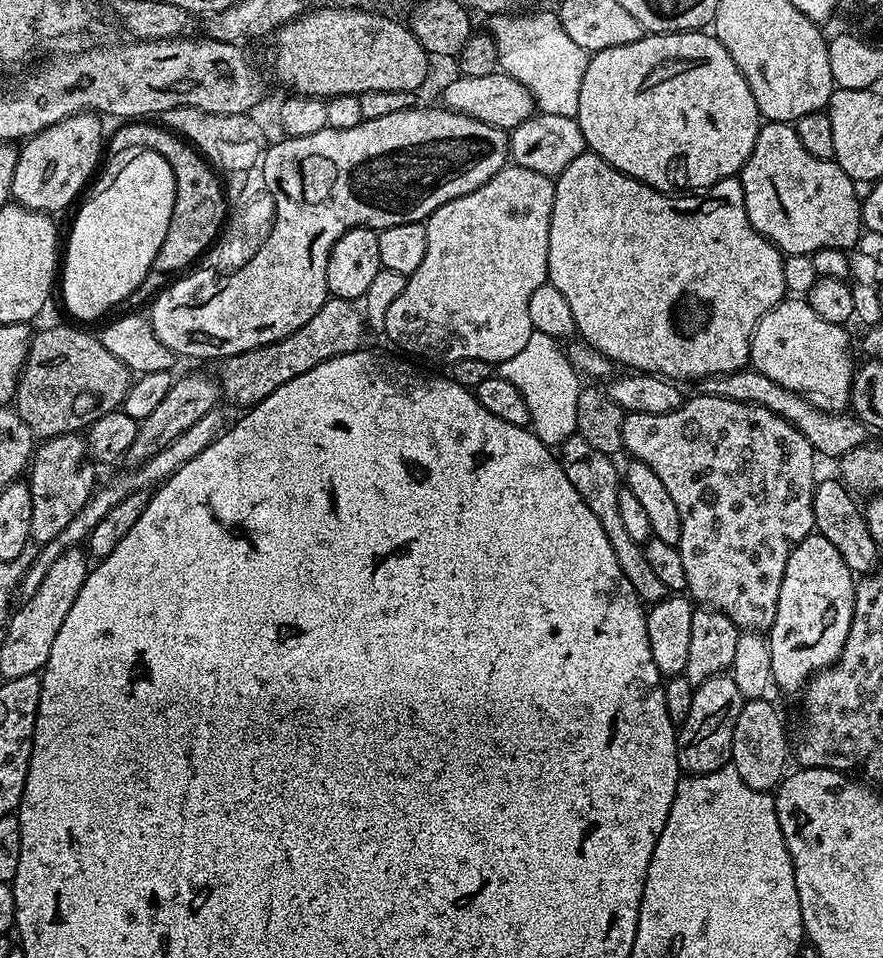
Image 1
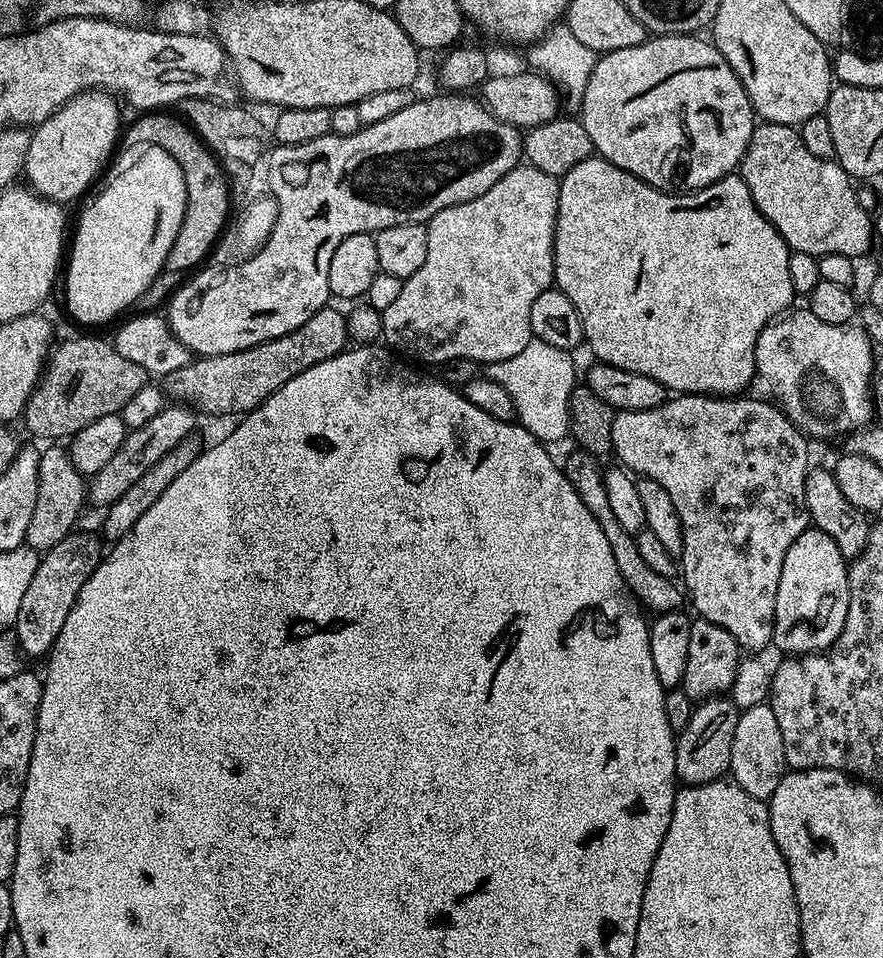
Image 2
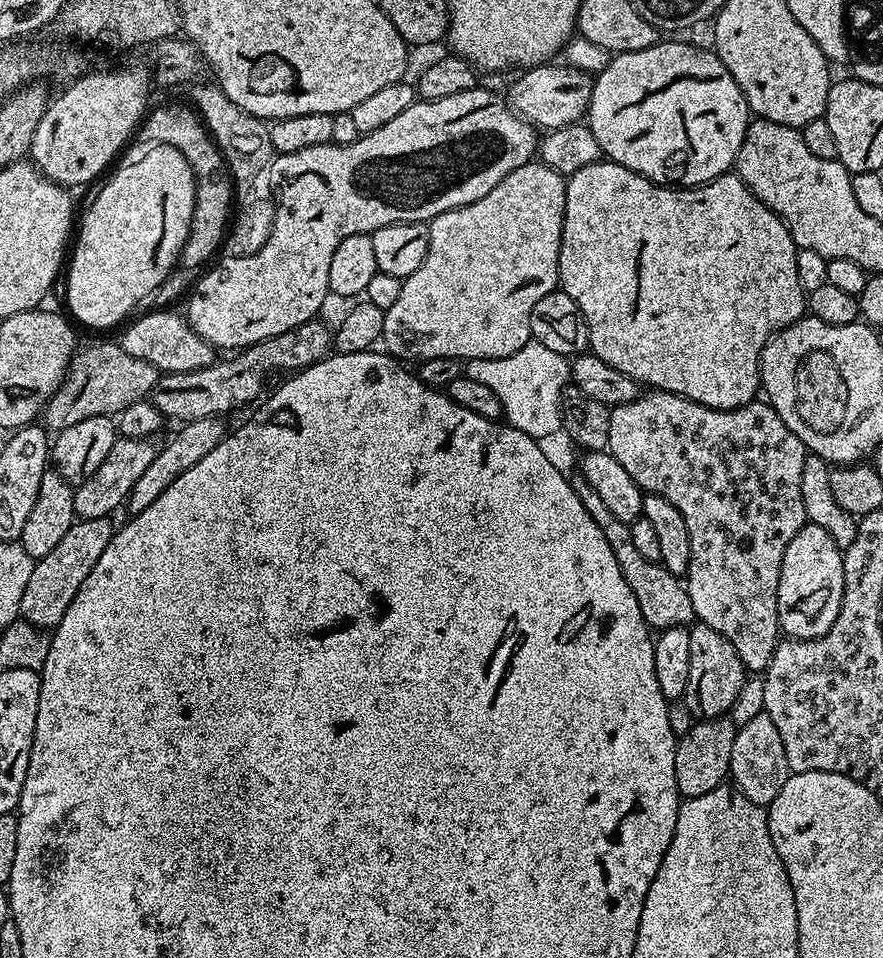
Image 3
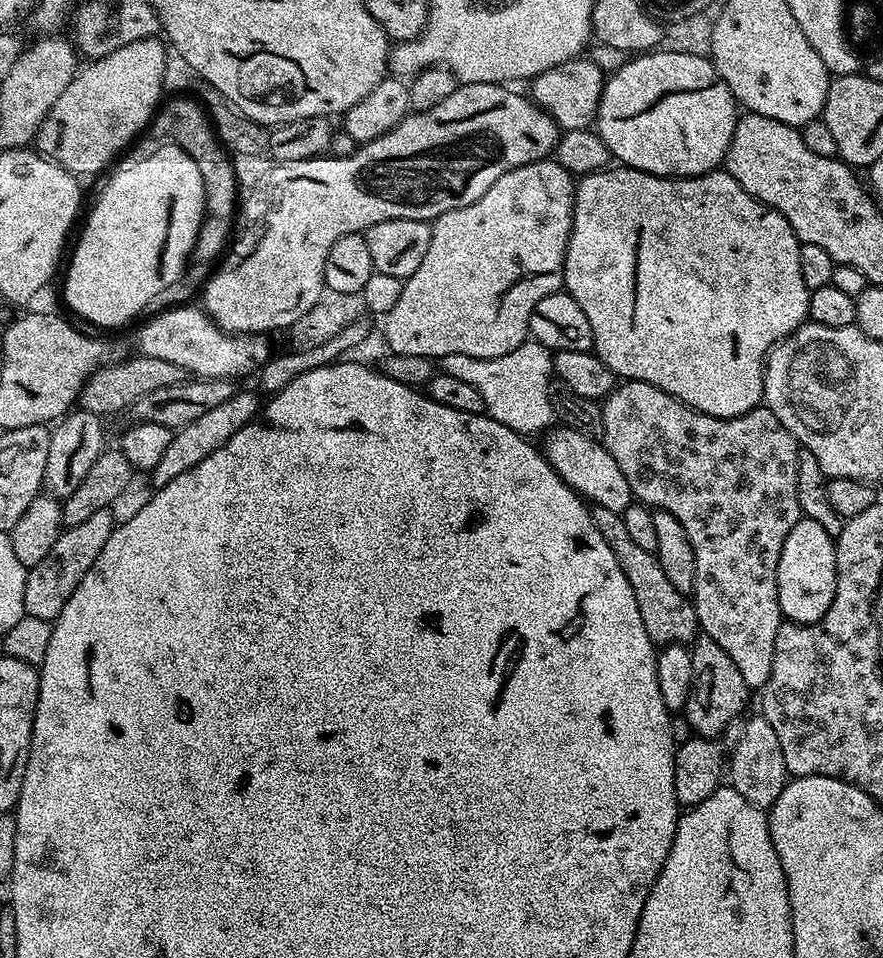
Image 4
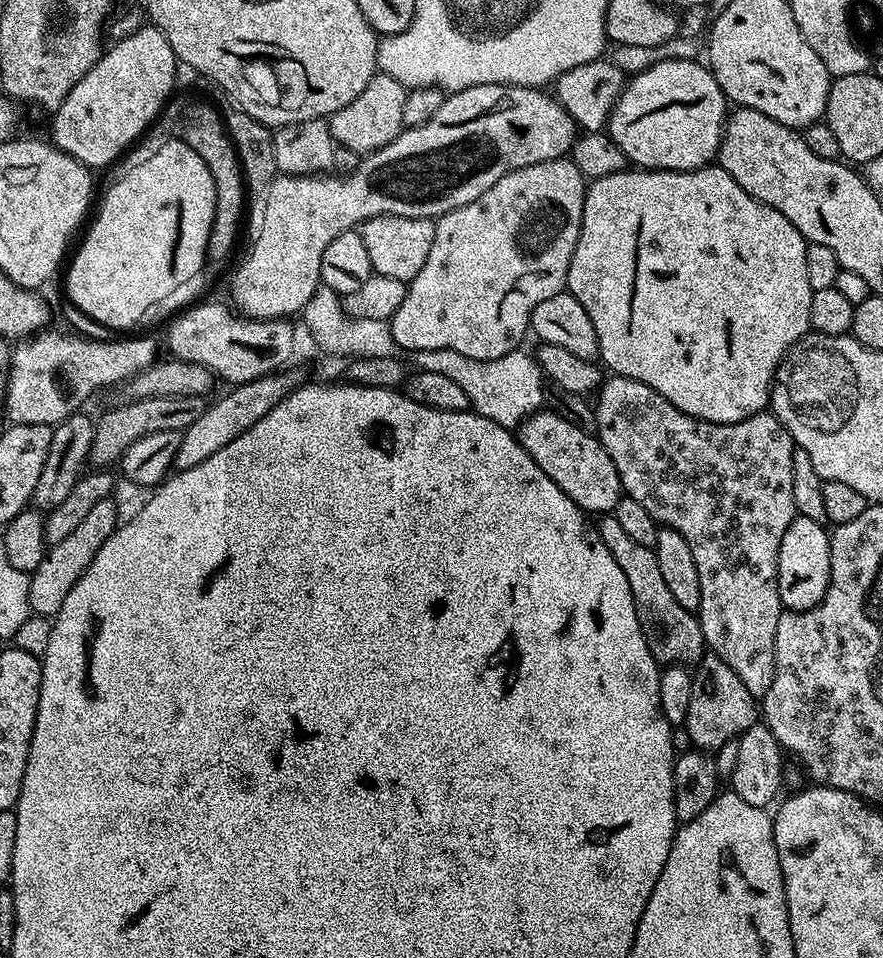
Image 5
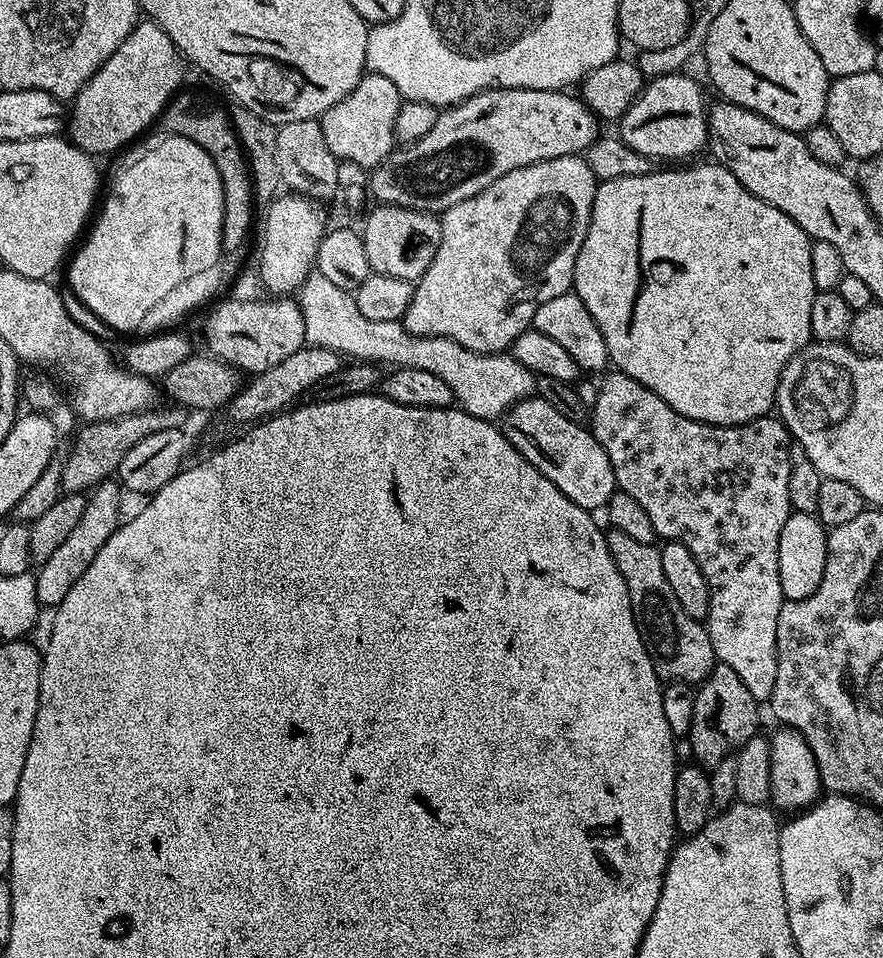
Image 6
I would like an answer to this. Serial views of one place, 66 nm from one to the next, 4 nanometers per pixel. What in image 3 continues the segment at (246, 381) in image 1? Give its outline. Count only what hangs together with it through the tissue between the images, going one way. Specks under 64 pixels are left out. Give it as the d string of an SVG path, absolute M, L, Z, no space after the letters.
M313 318L286 334L278 334L269 340L253 344L251 348L237 351L229 360L217 359L202 370L189 372L166 372L157 379L152 388L151 402L166 418L187 422L198 418L224 418L231 408L248 404L264 388L271 372L291 374L329 355L333 347L333 329L324 320Z

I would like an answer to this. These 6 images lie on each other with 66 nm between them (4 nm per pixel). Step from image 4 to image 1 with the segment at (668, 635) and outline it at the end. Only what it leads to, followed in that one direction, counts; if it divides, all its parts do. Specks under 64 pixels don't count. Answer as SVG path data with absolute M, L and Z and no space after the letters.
M579 434L571 436L566 443L559 445L558 459L566 478L570 478L570 486L582 494L582 502L590 506L590 511L598 522L602 522L602 530L606 530L606 538L610 538L610 550L614 550L614 558L618 558L618 566L622 566L622 574L630 578L630 586L640 595L641 601L655 602L669 595L668 588L654 574L654 569L646 562L643 544L634 542L622 522L621 511L618 510L618 494L622 490L622 472L616 469L616 460L602 454L602 450L594 450L586 438Z

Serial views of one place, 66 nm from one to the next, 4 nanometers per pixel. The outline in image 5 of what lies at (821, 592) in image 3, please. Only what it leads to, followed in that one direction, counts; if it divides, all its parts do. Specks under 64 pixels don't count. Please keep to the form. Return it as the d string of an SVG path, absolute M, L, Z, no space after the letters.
M802 515L795 516L782 534L782 546L778 550L778 594L781 605L789 612L805 612L822 602L830 582L830 532L824 524L814 522Z

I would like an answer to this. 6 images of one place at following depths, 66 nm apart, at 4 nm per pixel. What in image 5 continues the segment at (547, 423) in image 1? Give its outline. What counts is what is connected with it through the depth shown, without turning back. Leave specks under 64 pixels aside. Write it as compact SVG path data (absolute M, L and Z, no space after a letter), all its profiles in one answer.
M422 350L415 353L414 360L417 369L434 370L434 374L446 374L446 378L451 378L465 391L471 411L512 430L541 411L546 400L546 377L540 361L531 351L524 351L517 350L493 360L475 360L458 354L458 350Z

